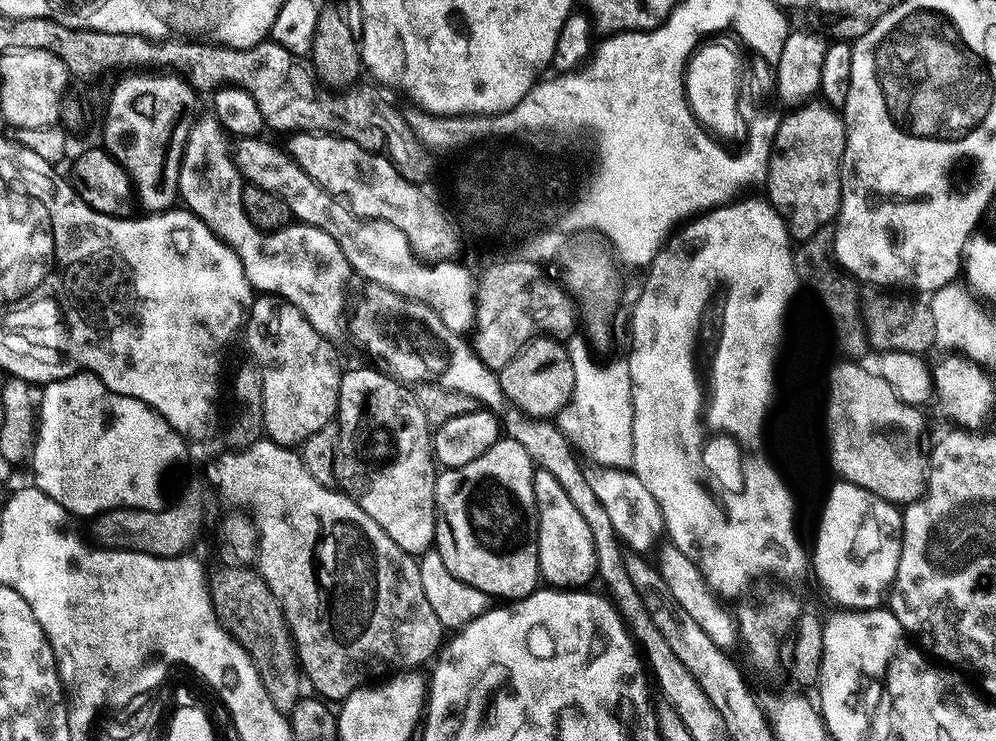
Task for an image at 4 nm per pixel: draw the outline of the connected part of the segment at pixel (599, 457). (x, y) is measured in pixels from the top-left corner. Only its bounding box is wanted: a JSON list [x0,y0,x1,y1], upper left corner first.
[558,335,634,469]

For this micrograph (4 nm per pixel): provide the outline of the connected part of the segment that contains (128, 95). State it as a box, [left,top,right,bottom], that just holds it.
[103,74,198,214]

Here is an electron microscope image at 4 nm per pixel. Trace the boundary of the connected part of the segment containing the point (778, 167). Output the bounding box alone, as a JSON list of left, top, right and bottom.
[766,102,846,242]

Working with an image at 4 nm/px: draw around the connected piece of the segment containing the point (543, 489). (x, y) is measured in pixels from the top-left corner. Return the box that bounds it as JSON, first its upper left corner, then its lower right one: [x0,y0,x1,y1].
[534,468,596,590]

